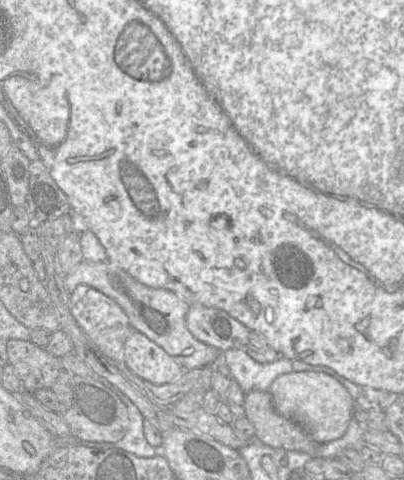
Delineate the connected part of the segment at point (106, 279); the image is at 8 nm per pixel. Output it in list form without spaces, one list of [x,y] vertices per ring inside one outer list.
[[[83,260],[70,273],[65,275],[64,282],[65,288],[69,294],[71,294],[78,285],[85,284],[95,288],[96,290],[102,292],[103,294],[114,300],[125,312],[132,329],[140,331],[151,341],[163,348],[180,364],[180,366],[184,370],[200,368],[222,360],[222,351],[214,346],[210,346],[197,340],[188,330],[186,326],[186,315],[190,308],[190,304],[185,300],[179,298],[172,291],[148,287],[135,280],[123,269],[108,260],[98,263],[92,263]]]

